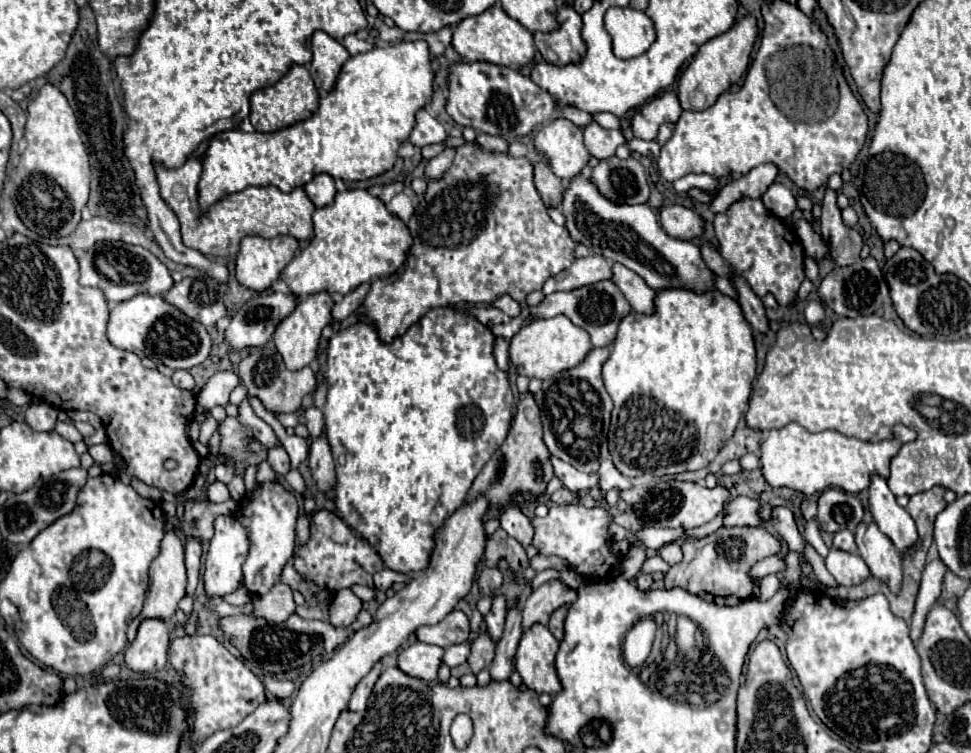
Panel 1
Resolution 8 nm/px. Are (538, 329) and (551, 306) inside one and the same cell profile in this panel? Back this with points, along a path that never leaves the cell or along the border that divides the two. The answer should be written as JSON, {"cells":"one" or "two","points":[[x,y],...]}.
{"cells":"two","points":[[535,319],[549,319],[560,315],[566,316],[575,326],[579,326],[579,328],[583,328],[583,330],[589,333],[592,347]]}

